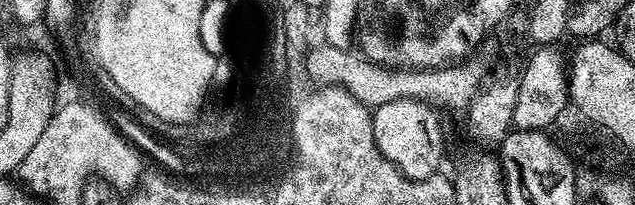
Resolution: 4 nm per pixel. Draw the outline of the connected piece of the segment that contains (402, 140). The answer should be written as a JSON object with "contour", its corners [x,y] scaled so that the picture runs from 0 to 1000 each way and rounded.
{"contour":[[[649,483],[608,498],[608,517],[598,517],[586,546],[586,654],[595,732],[639,868],[663,878],[694,834],[699,663],[693,649],[690,571],[680,527]]]}

